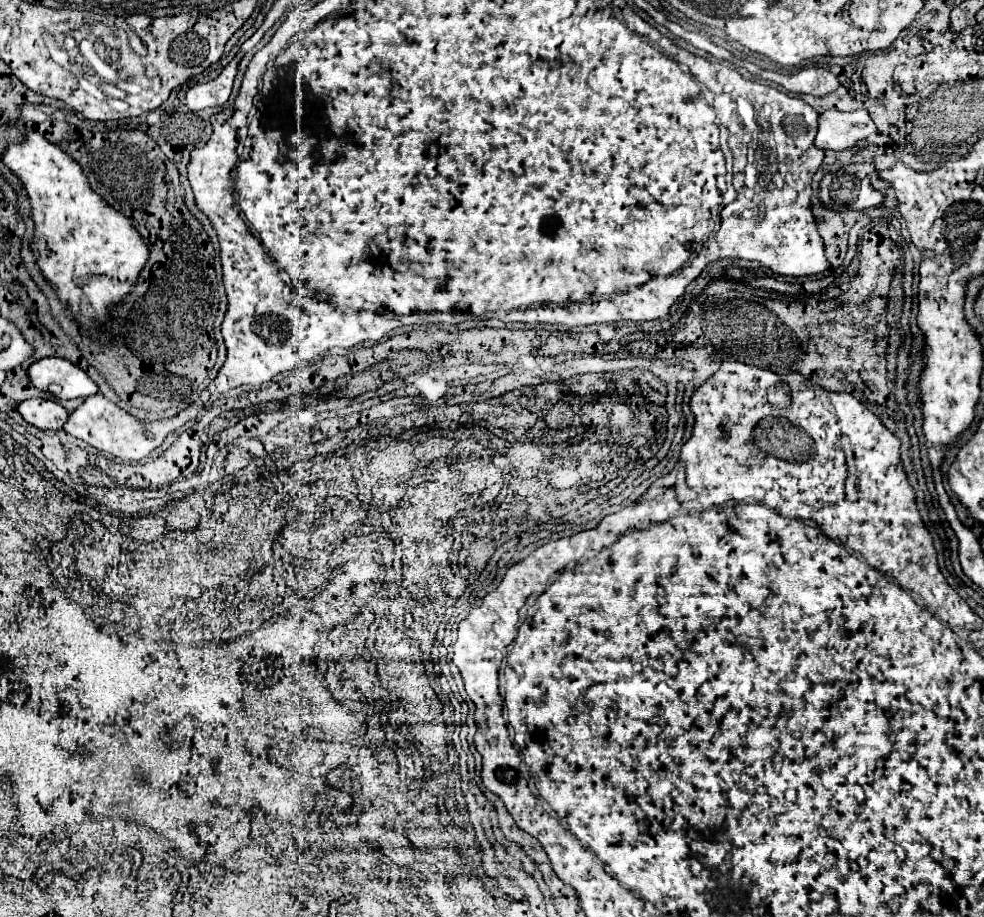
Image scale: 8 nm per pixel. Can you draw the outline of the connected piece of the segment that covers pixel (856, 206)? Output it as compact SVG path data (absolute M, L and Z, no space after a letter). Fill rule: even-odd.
M850 164L838 172L826 174L820 180L818 190L822 206L834 212L866 210L878 206L884 196L870 184L874 172L876 170L872 164Z

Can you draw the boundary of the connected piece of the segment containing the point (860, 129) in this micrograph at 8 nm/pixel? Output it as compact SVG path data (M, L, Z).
M828 110L820 114L820 126L816 134L816 146L820 150L848 150L858 140L876 132L876 124L868 110Z

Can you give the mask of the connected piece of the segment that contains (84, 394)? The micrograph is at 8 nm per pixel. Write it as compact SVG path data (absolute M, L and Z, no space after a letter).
M42 358L28 368L28 380L38 390L48 390L50 384L60 384L60 400L70 398L88 398L98 394L98 386L90 376L62 358Z

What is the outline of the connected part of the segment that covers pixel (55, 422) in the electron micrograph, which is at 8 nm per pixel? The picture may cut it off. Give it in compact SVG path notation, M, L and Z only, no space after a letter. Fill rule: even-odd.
M30 398L18 404L20 416L38 430L58 430L66 422L68 412L54 400Z

